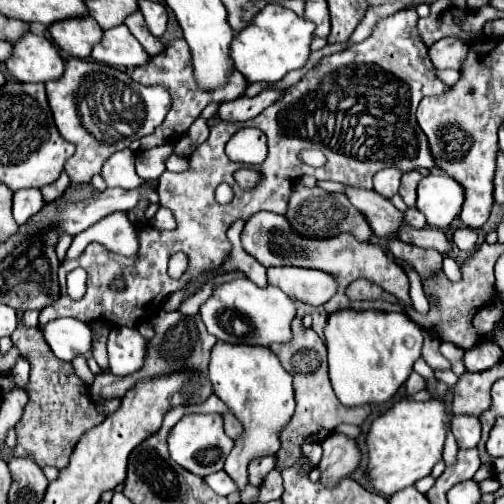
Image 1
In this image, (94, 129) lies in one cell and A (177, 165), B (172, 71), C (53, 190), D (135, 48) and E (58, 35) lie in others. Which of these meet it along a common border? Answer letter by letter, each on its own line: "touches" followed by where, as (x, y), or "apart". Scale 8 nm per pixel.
A: apart
B: touches (153, 85)
C: touches (68, 177)
D: touches (103, 63)
E: touches (78, 57)

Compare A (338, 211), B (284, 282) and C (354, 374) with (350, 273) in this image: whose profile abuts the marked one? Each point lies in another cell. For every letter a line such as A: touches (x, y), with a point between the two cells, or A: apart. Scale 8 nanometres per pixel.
A: touches (323, 238)
B: touches (312, 269)
C: touches (366, 310)

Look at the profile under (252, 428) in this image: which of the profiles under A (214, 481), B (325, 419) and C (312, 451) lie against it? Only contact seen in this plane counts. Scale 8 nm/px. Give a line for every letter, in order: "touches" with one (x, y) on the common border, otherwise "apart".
A: touches (231, 478)
B: touches (292, 389)
C: apart

